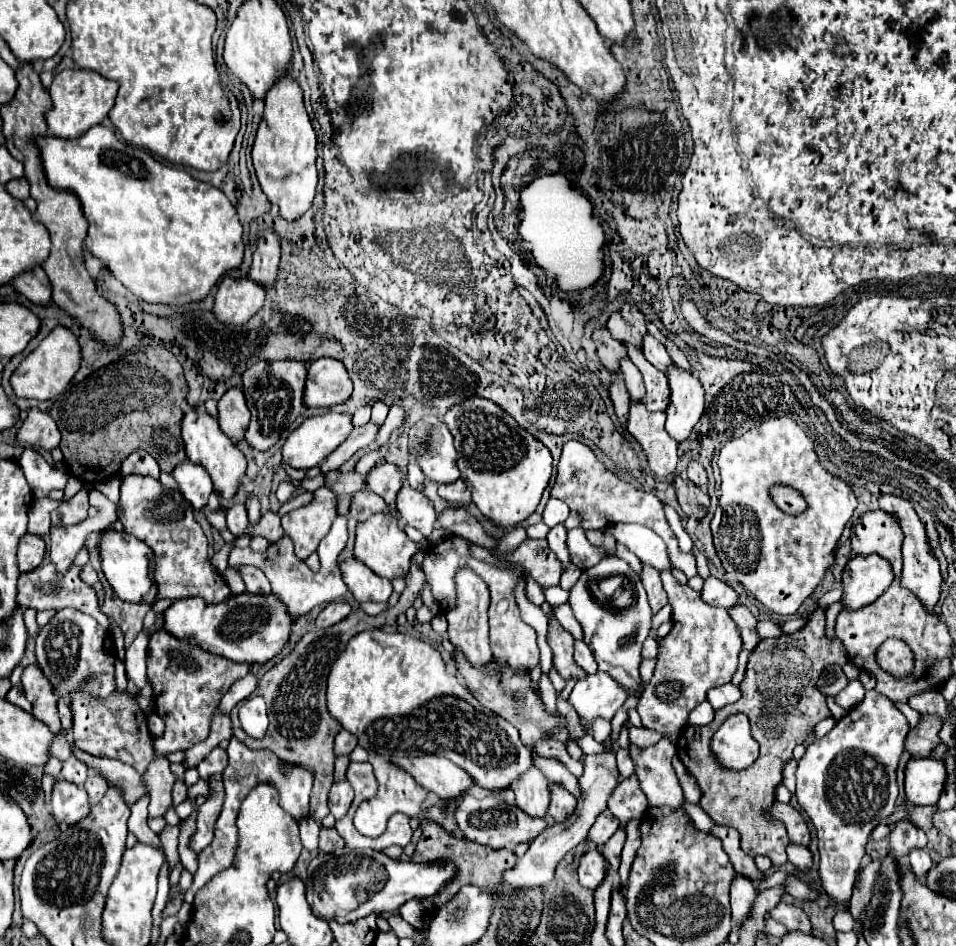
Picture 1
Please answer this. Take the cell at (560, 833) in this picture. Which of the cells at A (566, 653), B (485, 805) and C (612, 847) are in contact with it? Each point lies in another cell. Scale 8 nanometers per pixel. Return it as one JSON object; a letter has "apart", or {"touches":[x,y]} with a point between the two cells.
{"A":"apart","B":{"touches":[538,835]},"C":"apart"}

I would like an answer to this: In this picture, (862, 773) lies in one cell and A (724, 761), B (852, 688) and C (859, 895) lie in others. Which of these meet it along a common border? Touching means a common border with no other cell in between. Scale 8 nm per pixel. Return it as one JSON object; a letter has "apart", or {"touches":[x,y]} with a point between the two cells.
{"A":"apart","B":{"touches":[859,703]},"C":{"touches":[853,884]}}

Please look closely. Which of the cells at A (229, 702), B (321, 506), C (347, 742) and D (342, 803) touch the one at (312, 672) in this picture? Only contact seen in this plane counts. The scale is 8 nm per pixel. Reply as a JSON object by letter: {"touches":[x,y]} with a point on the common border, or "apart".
{"A":{"touches":[256,685]},"B":"apart","C":{"touches":[333,743]},"D":{"touches":[327,797]}}

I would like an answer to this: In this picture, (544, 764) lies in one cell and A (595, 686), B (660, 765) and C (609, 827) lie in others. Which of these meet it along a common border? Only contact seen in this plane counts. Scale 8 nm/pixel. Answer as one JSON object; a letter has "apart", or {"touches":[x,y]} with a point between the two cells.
{"A":"apart","B":"apart","C":"apart"}

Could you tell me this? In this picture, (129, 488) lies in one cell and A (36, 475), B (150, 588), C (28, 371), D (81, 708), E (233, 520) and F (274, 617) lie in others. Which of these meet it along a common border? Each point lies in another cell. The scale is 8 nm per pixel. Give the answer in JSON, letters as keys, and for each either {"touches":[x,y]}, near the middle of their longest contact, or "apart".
{"A":"apart","B":{"touches":[153,556]},"C":"apart","D":"apart","E":"apart","F":{"touches":[203,599]}}

